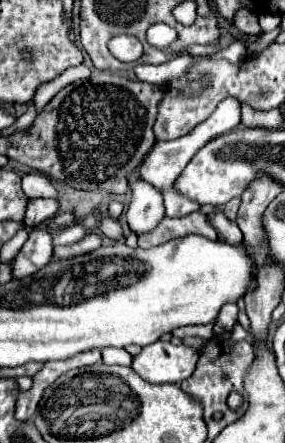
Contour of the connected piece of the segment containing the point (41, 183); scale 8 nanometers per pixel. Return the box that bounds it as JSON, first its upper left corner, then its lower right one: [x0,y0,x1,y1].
[23,172,57,198]

